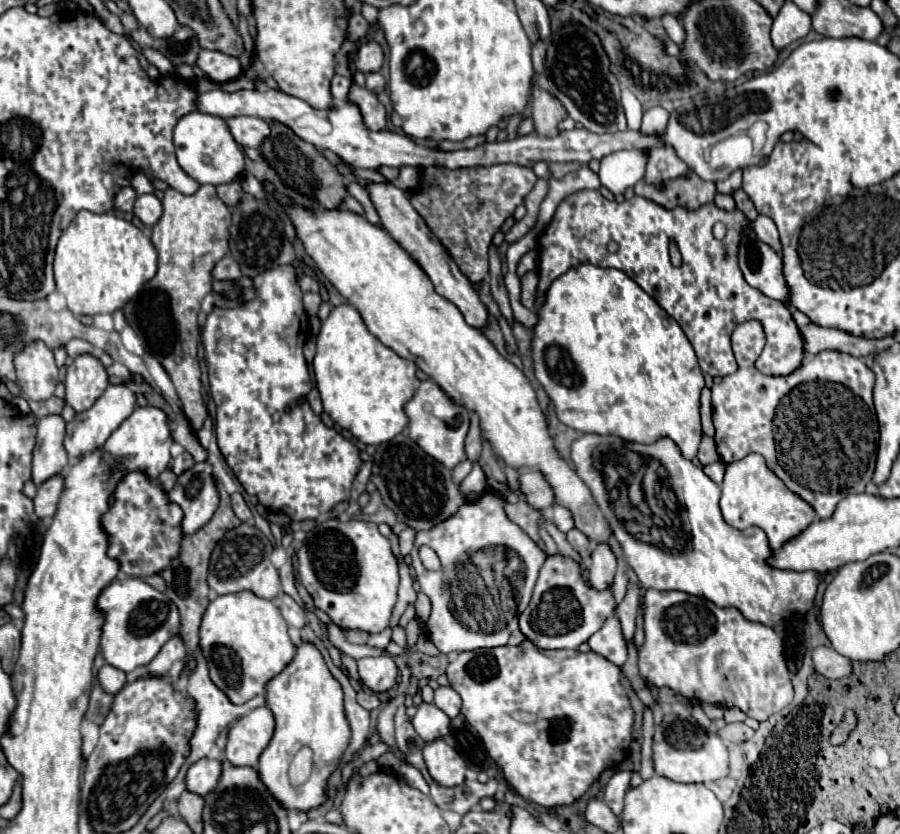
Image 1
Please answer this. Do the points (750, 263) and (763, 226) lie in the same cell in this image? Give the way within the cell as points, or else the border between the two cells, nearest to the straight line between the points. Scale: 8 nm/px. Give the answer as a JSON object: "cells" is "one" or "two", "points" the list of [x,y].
{"cells":"two","points":[[750,228],[757,235],[757,239],[772,247],[775,253],[782,256]]}

